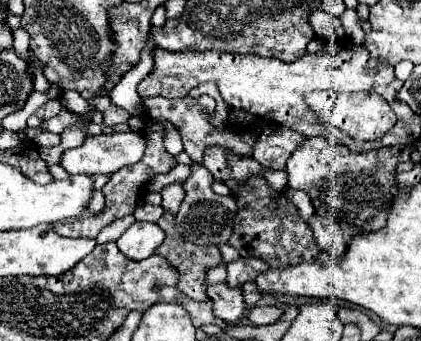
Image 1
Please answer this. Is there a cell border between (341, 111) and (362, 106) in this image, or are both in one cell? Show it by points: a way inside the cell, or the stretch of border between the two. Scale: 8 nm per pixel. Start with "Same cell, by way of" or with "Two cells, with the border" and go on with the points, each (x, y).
Same cell, by way of (351, 111)

